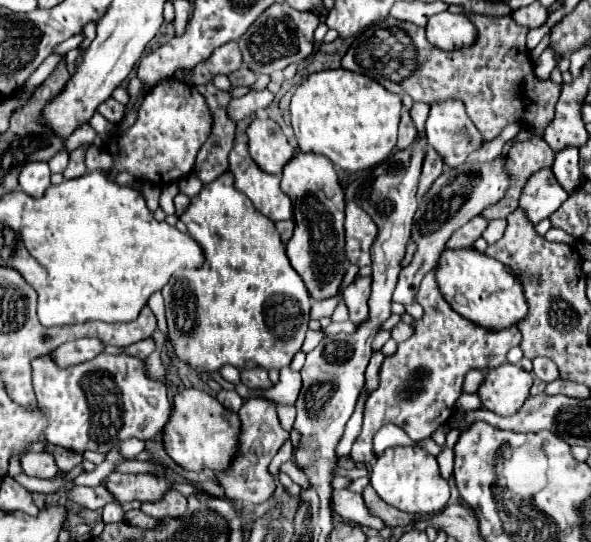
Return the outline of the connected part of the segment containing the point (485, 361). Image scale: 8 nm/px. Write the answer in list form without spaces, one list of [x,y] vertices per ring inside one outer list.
[[[433,270],[423,278],[415,300],[423,306],[423,316],[411,322],[413,336],[401,342],[397,352],[385,358],[381,366],[379,388],[365,402],[363,428],[351,448],[355,462],[373,462],[371,440],[387,422],[403,428],[413,442],[431,438],[431,434],[453,416],[465,374],[469,370],[489,370],[505,364],[507,352],[519,346],[521,334],[517,326],[493,332],[477,328],[477,324],[457,314],[435,288]]]

